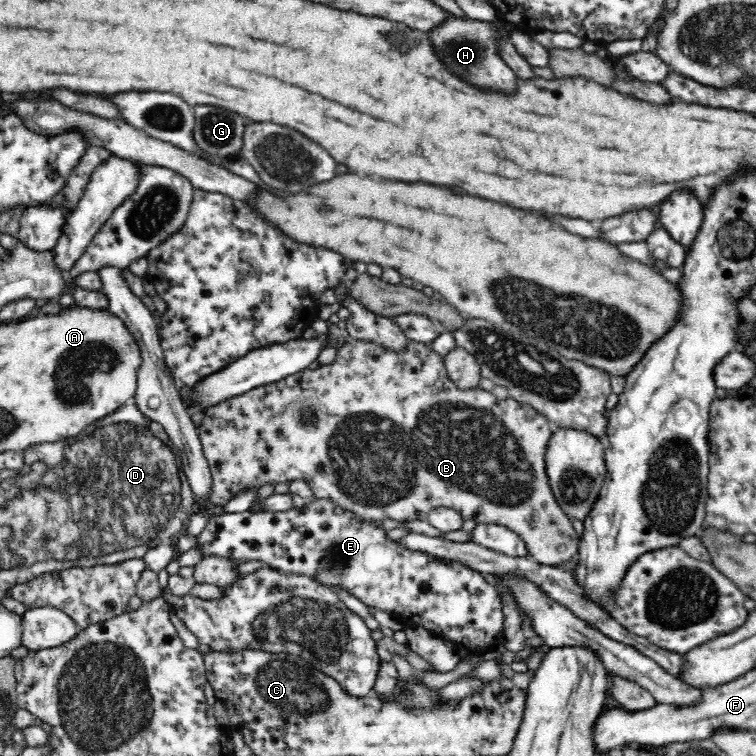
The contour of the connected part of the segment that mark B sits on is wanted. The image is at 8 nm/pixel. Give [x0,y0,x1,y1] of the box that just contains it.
[196,339,578,566]

